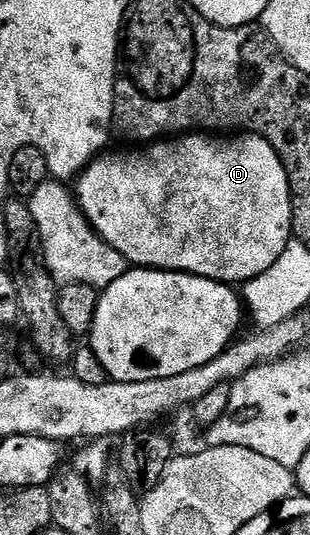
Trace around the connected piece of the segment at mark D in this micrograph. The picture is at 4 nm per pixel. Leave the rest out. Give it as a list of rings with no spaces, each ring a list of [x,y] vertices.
[[[187,134],[182,138],[167,138],[150,145],[151,152],[115,152],[112,156],[100,155],[79,173],[73,184],[73,195],[83,217],[95,228],[95,232],[113,250],[117,250],[132,265],[145,268],[162,268],[168,272],[187,272],[190,276],[200,276],[219,280],[222,284],[242,286],[247,281],[265,274],[277,258],[281,258],[285,246],[293,238],[291,230],[291,183],[287,177],[281,158],[260,136],[250,134]]]

